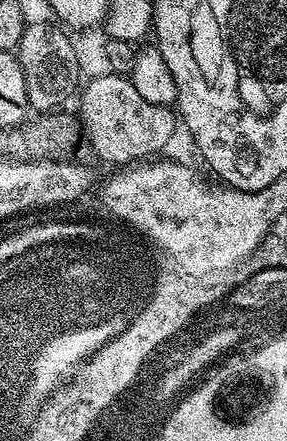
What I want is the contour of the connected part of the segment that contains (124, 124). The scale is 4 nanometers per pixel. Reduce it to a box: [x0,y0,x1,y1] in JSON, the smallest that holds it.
[79,73,179,165]

